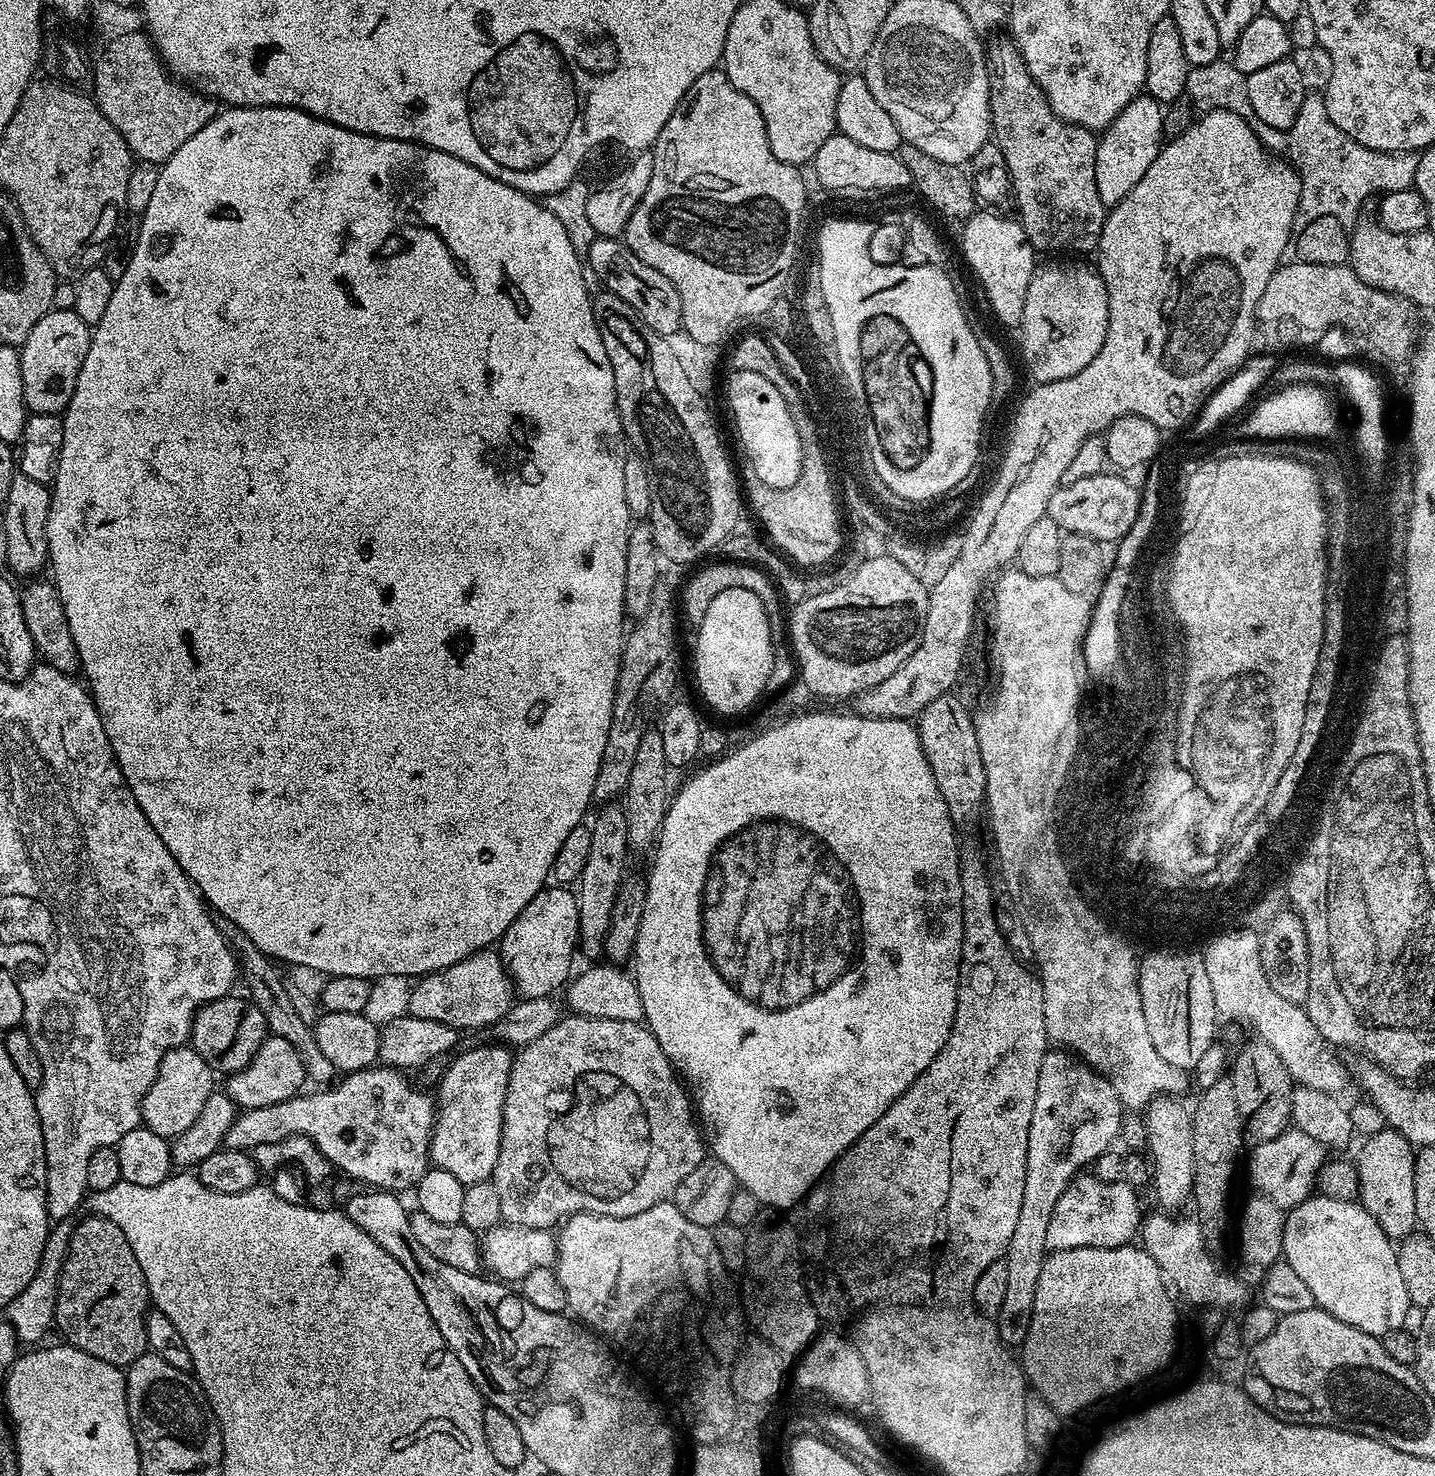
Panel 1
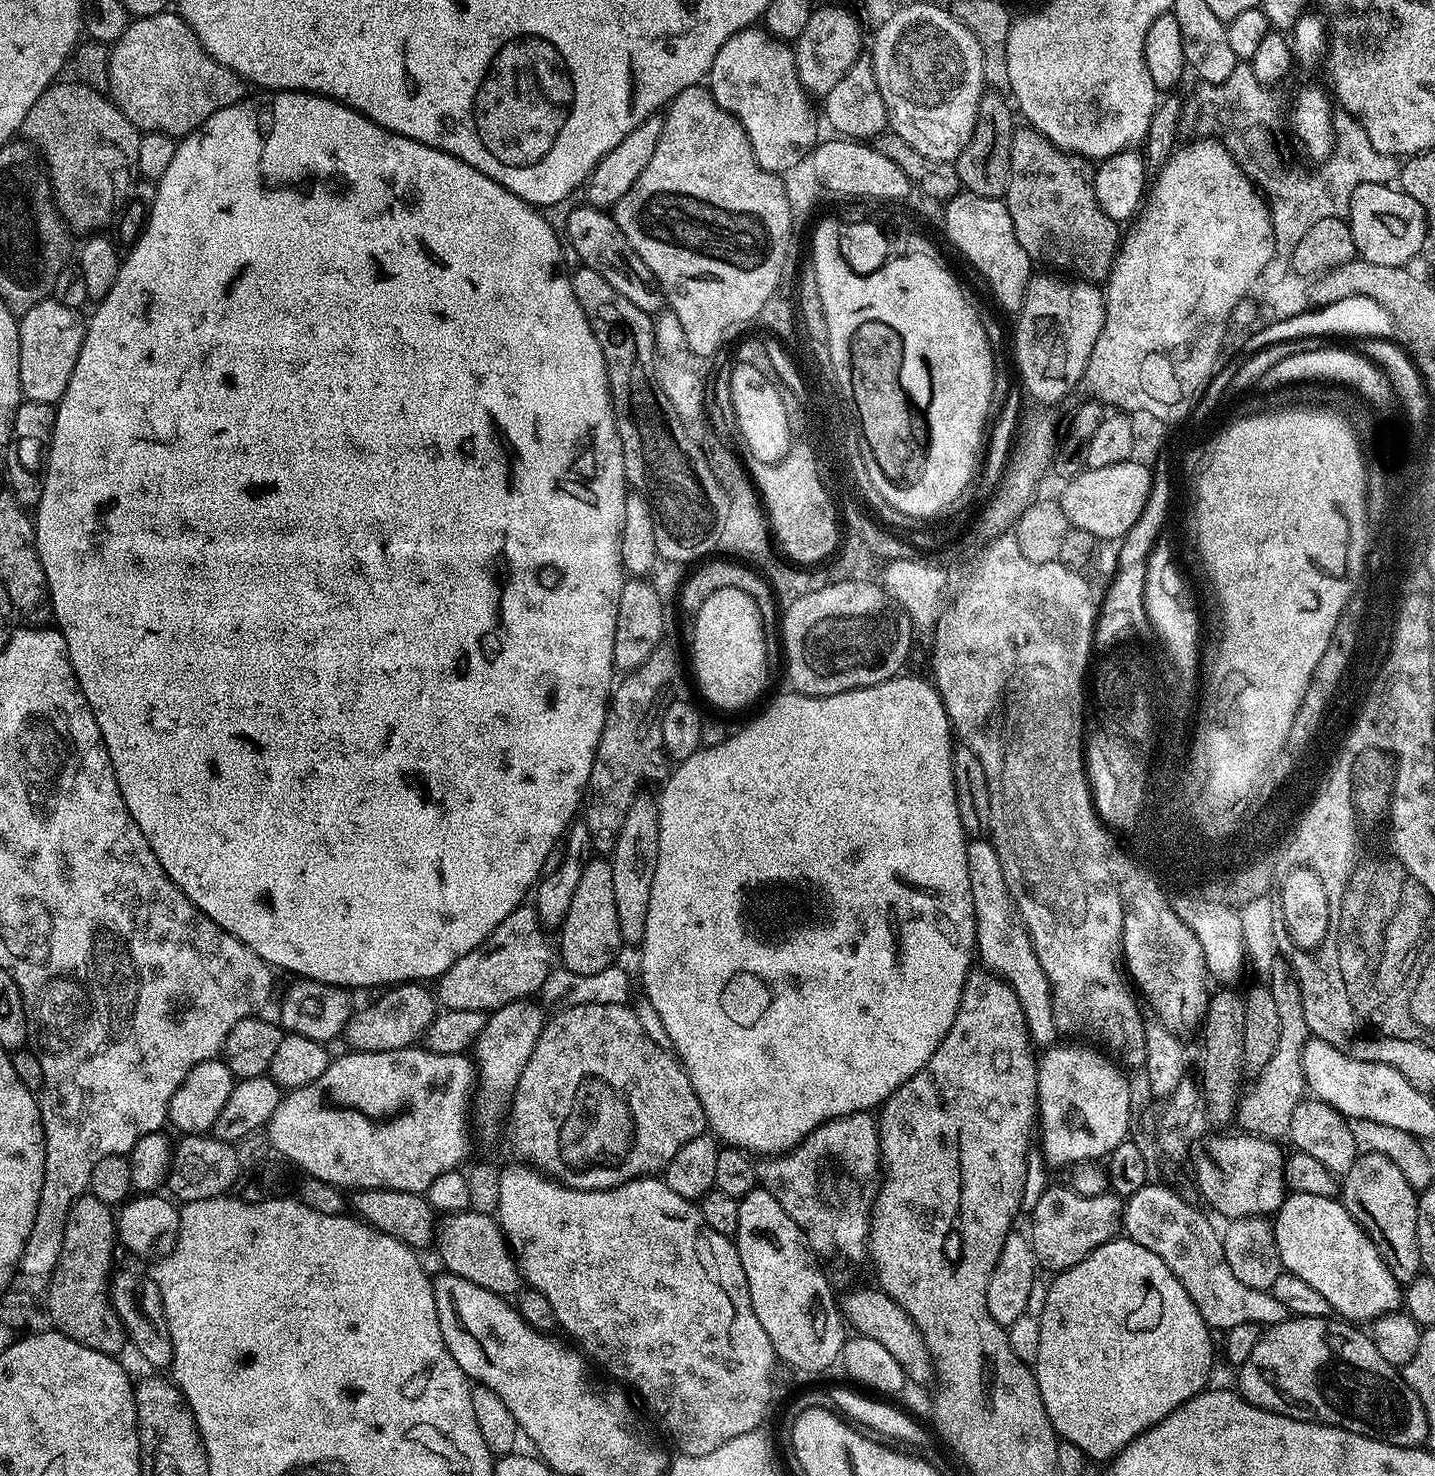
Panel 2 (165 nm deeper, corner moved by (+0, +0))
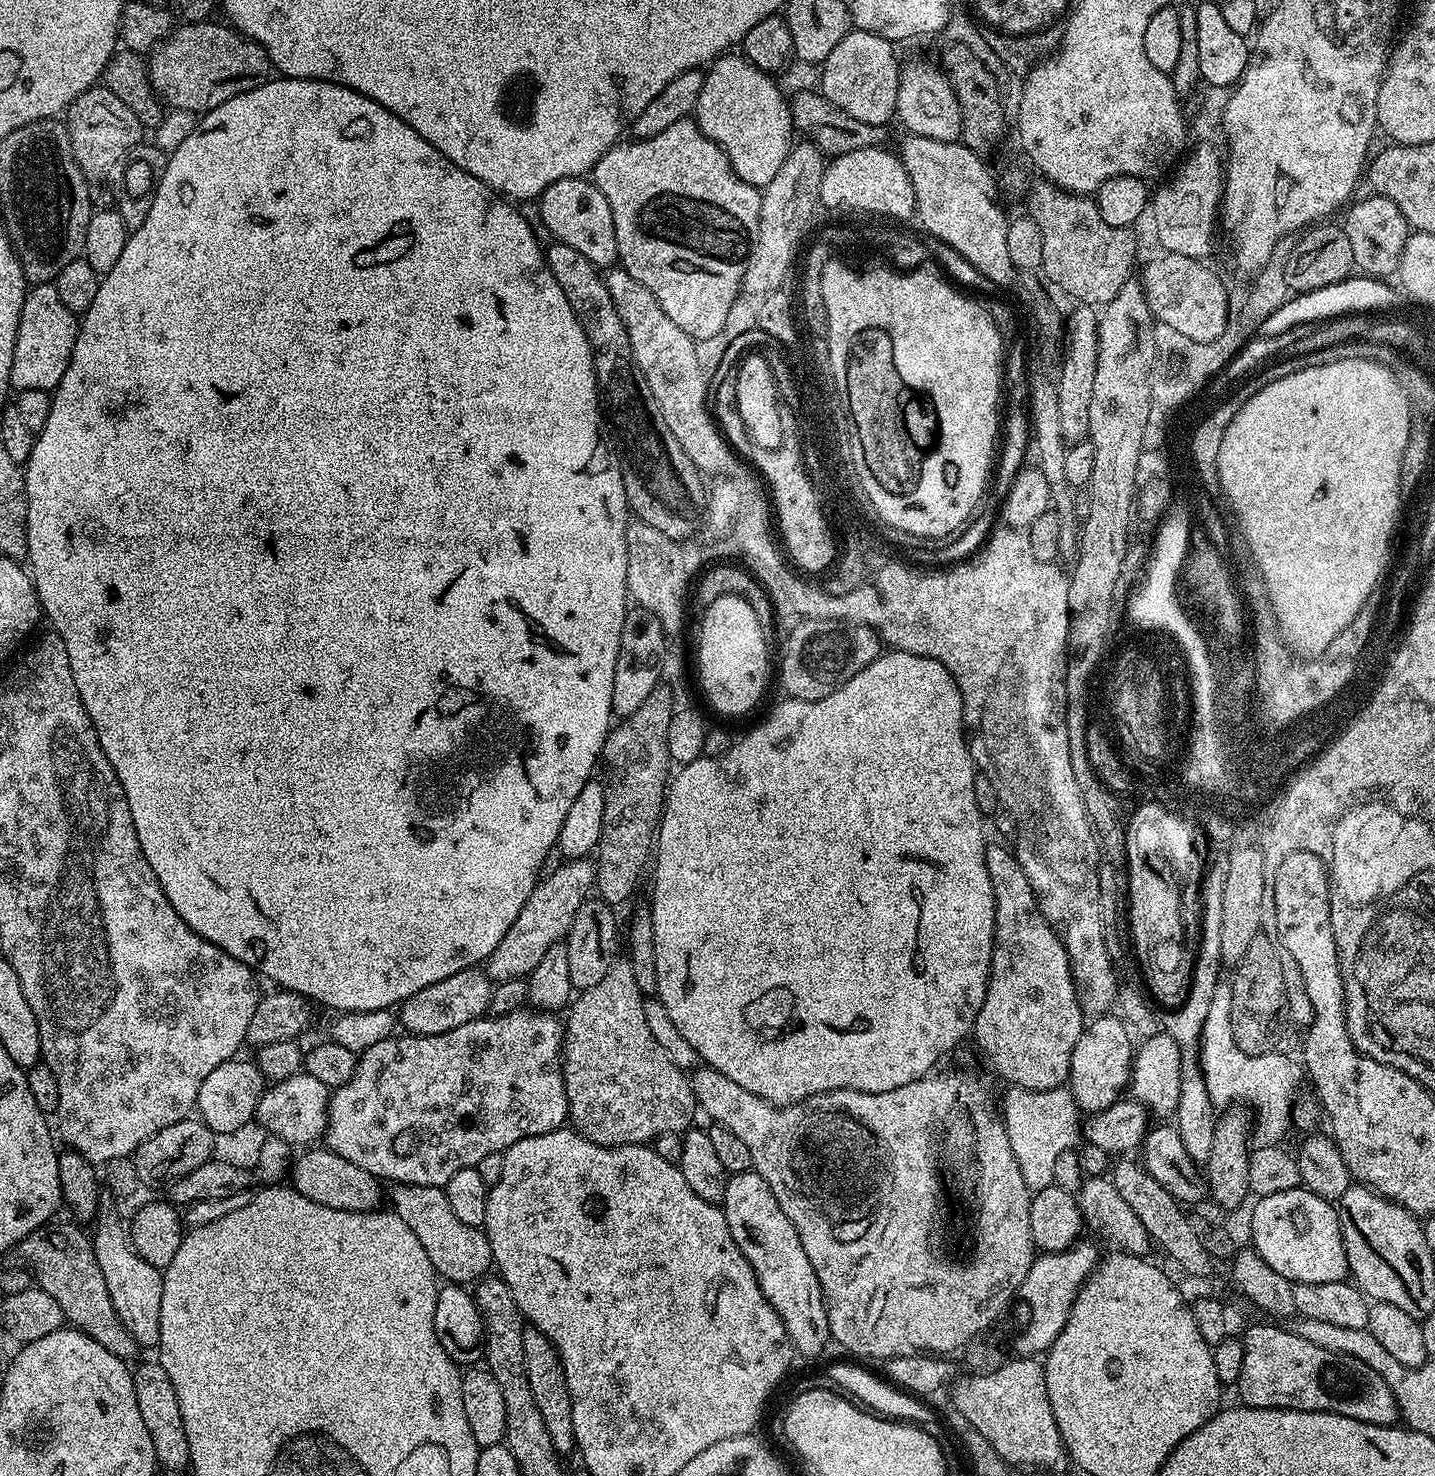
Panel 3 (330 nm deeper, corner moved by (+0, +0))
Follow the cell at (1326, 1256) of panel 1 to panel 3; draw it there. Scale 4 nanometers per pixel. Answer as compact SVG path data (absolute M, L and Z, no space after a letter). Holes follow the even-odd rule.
M1301 1186L1294 1190L1282 1190L1278 1194L1261 1196L1252 1208L1251 1247L1266 1260L1271 1269L1282 1277L1297 1284L1302 1282L1338 1282L1348 1280L1348 1259L1344 1249L1344 1239L1340 1229L1340 1213L1333 1201L1318 1198L1318 1194L1309 1192Z

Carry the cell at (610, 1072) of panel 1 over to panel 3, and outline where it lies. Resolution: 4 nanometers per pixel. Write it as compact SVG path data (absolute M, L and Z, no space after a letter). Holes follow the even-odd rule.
M617 958L598 986L583 989L571 1001L568 1020L566 1016L562 1071L570 1124L590 1142L598 1142L607 1148L627 1144L651 1145L662 1134L683 1134L693 1127L695 1120L692 1119L698 1116L692 1081L685 1069L674 1066L666 1050L658 1046L646 1022L645 999L638 990L638 982L634 982L632 965L627 959Z

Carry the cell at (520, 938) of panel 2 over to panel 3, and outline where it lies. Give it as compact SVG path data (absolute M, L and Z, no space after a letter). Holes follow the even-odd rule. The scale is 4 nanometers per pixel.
M588 858L561 863L560 868L554 870L554 874L537 880L530 898L526 898L526 906L522 906L518 918L514 918L514 926L506 930L506 938L498 942L494 954L487 958L488 979L499 982L527 978L534 966L542 962L546 950L550 950L550 946L561 943L567 937L574 922L574 914L578 914L585 900L589 899L595 882L596 865Z

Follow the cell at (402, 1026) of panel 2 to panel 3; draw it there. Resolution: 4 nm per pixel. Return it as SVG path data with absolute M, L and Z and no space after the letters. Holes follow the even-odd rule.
M477 967L452 974L450 978L444 978L434 986L426 986L404 1000L398 1014L401 1027L405 1027L404 1030L413 1035L429 1036L457 1029L470 1020L481 1019L488 1012L493 987L493 981L488 979L487 973Z

